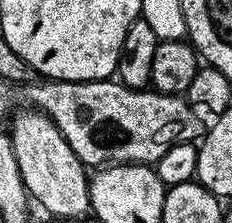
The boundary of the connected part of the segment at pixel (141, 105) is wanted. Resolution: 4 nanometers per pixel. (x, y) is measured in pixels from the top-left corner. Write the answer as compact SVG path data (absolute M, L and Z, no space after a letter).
M119 79L49 80L23 85L24 100L29 109L49 116L70 142L70 150L89 169L114 164L155 165L175 144L191 144L201 135L202 126L194 118L183 95L127 88Z

